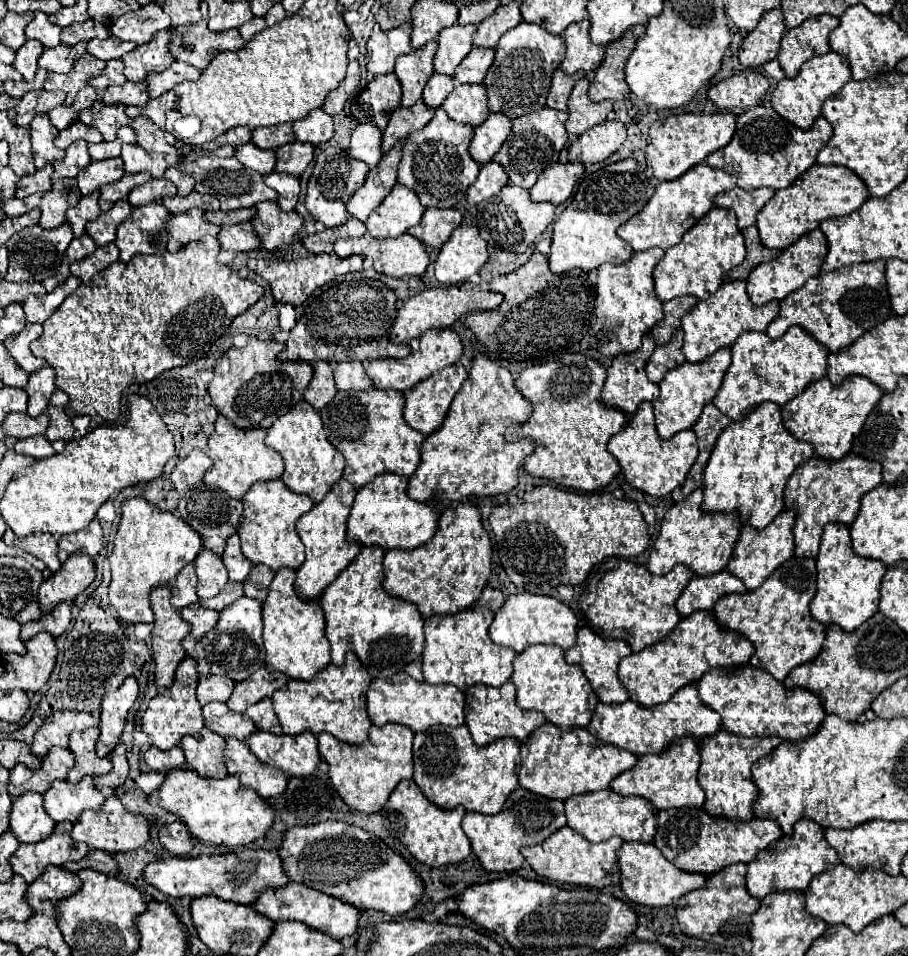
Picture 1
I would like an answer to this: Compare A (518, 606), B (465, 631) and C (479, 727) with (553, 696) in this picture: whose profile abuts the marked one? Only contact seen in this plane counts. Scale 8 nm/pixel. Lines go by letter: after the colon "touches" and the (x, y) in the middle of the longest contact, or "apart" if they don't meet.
A: touches (542, 643)
B: touches (513, 667)
C: touches (523, 707)

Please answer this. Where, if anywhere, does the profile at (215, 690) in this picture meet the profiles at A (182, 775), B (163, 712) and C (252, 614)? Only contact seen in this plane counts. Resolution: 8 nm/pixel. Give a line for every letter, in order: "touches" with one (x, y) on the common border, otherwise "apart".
A: apart
B: touches (196, 692)
C: touches (224, 675)

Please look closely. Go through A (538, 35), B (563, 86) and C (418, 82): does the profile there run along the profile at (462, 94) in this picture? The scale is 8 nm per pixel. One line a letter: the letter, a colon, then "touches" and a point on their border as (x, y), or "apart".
A: touches (487, 96)
B: apart
C: apart

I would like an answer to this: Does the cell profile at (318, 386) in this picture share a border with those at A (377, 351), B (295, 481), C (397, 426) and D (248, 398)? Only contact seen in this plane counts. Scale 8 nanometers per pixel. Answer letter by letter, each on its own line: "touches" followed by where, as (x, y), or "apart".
A: touches (323, 359)
B: touches (311, 405)
C: touches (330, 400)
D: touches (309, 381)

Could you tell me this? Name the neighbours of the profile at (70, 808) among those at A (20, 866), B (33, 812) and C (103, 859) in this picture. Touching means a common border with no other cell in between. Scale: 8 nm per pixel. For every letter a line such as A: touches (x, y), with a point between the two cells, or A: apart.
A: touches (65, 820)
B: touches (46, 810)
C: apart

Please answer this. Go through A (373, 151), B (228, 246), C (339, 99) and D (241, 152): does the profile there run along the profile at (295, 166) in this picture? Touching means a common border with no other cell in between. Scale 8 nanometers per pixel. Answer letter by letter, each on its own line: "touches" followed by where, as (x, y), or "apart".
A: apart
B: apart
C: apart
D: touches (275, 160)

